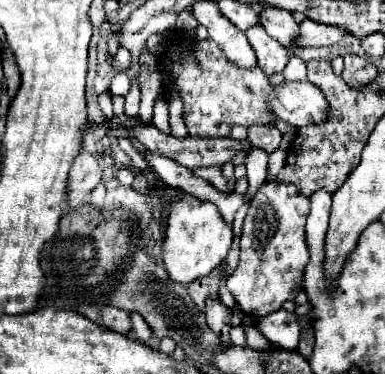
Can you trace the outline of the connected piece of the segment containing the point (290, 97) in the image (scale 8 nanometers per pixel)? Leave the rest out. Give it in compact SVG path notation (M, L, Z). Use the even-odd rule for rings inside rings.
M173 34L165 46L167 54L161 64L171 76L165 76L163 84L165 88L175 86L181 92L183 120L191 136L229 136L233 124L245 128L251 124L271 124L275 116L295 128L327 122L327 98L307 80L271 86L263 70L247 70L229 64L219 46L209 38L191 42L187 36Z

